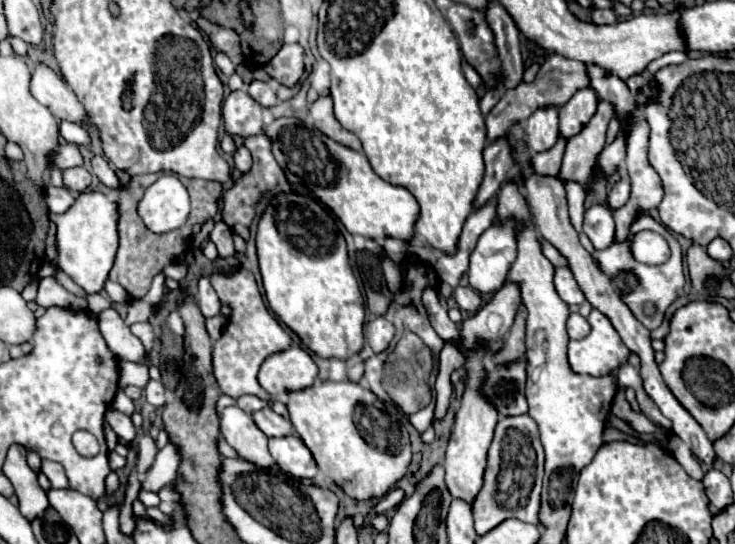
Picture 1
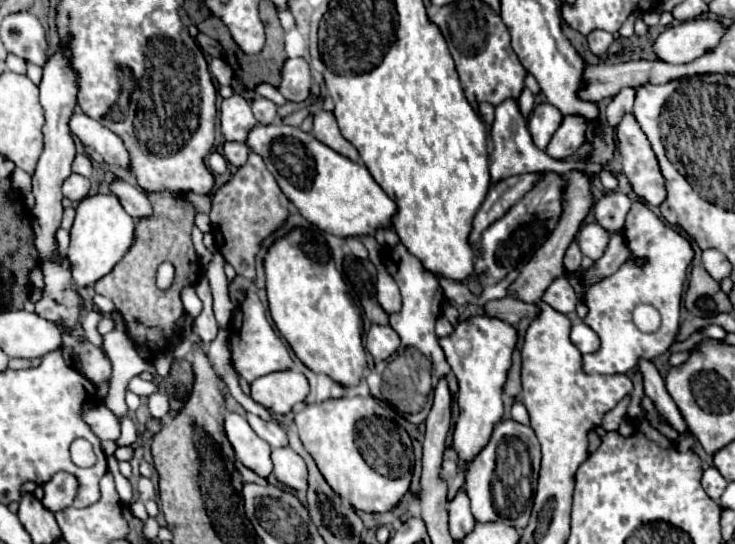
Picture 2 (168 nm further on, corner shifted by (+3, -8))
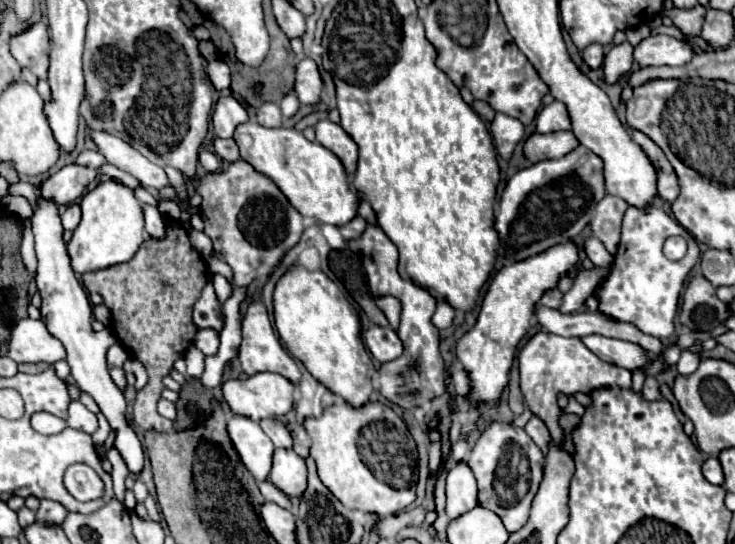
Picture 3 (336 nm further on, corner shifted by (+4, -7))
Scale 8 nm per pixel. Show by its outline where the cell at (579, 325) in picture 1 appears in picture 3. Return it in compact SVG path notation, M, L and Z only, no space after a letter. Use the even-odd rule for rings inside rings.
M583 336L581 342L601 360L627 368L627 370L637 370L647 364L645 360L645 350L639 344L625 342L625 340L615 340L615 338L605 338L605 336Z

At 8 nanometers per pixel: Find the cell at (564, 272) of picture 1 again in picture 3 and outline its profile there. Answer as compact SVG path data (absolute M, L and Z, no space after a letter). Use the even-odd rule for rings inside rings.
M551 288L549 292L545 292L543 296L541 296L541 304L543 306L547 306L547 308L559 308L561 306L561 300L563 300L563 294L559 292L559 288Z

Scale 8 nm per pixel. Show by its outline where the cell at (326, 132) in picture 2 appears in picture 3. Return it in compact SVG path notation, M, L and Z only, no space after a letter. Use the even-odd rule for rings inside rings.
M331 120L317 122L315 132L317 132L317 142L329 148L343 162L347 174L353 178L357 170L357 144L353 142L353 138L339 124Z

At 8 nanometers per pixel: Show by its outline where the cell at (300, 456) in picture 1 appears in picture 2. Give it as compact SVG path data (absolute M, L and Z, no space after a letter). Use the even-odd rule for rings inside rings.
M282 447L282 449L272 449L272 461L274 461L274 475L276 479L294 489L294 491L306 491L306 463L304 459L292 451L292 447Z

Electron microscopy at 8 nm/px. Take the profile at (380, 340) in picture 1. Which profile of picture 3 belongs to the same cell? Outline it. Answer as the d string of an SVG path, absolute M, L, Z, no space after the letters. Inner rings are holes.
M377 324L369 326L365 334L365 344L379 362L389 362L403 354L403 344L397 332L391 328L381 328Z

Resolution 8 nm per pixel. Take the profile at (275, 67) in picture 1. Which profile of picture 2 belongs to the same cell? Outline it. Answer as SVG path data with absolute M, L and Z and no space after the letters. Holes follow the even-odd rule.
M288 59L282 69L282 83L278 91L288 101L304 101L310 95L312 75L304 59Z

